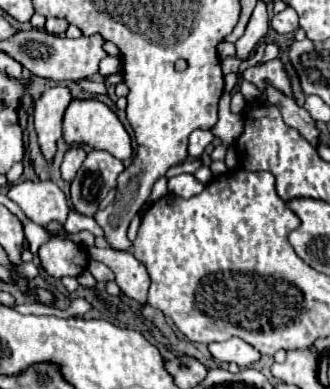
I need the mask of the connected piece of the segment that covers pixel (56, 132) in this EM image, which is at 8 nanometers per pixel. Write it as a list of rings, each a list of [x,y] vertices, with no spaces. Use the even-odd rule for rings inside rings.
[[[54,87],[36,101],[34,129],[46,161],[52,161],[56,155],[56,143],[62,137],[62,117],[70,101],[70,91],[64,87]]]

